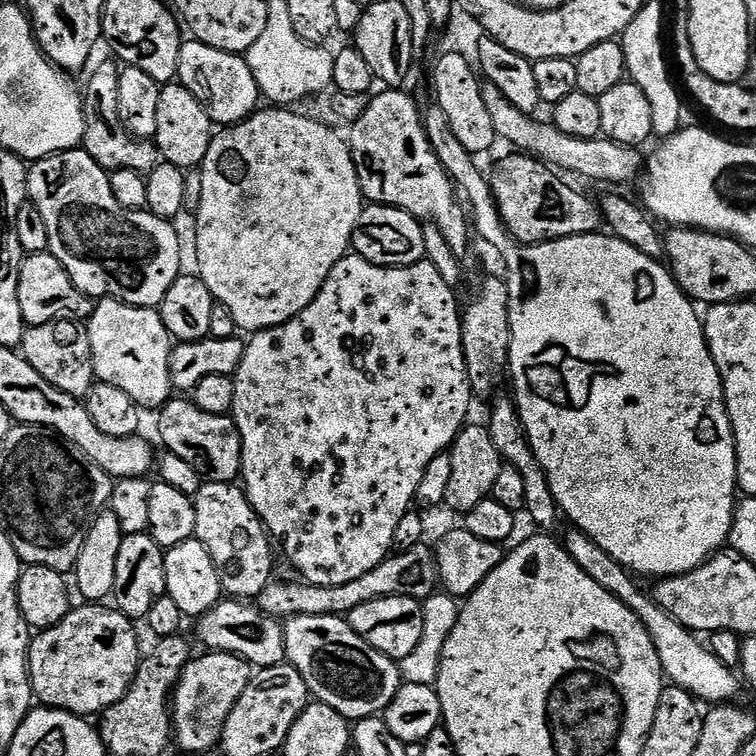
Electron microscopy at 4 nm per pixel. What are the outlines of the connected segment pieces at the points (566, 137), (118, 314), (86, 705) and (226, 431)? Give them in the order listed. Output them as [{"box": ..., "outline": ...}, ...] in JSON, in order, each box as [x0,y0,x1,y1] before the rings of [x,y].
[{"box":[481,79,642,184],"outline":[[[481,79],[482,102],[486,102],[486,111],[490,114],[490,122],[494,122],[494,130],[501,141],[513,144],[520,154],[533,156],[541,164],[547,164],[561,173],[573,172],[584,180],[597,180],[600,184],[624,184],[627,180],[635,181],[642,170],[641,149],[630,144],[619,144],[603,135],[594,138],[574,138],[570,134],[562,134],[555,124],[535,120],[535,115],[510,106],[510,101],[494,82]]]},{"box":[86,300,174,410],"outline":[[[101,300],[93,307],[86,327],[92,351],[92,368],[99,383],[122,390],[136,406],[145,404],[156,410],[169,403],[174,392],[170,378],[170,354],[174,341],[168,335],[157,309],[135,308],[123,304],[121,300]]]},{"box":[28,606,140,718],"outline":[[[112,606],[73,607],[54,626],[37,631],[28,645],[33,697],[45,708],[96,718],[121,700],[140,668],[137,625]]]},{"box":[159,398,242,484],"outline":[[[176,398],[159,409],[160,440],[167,451],[190,462],[201,481],[210,484],[231,484],[240,476],[242,442],[240,431],[231,415],[206,414],[184,398]]]}]

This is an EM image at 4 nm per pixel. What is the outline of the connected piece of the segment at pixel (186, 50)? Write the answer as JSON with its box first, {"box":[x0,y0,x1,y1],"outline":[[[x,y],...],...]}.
{"box":[177,39,261,127],"outline":[[[194,39],[183,41],[179,48],[177,79],[190,90],[215,125],[231,127],[249,118],[257,109],[261,92],[245,57],[218,50]]]}

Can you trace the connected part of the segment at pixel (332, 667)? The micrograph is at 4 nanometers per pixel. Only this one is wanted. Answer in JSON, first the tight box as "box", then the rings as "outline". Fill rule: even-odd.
{"box":[284,616,402,722],"outline":[[[294,616],[284,624],[286,660],[296,667],[306,682],[309,693],[319,703],[338,710],[349,722],[365,720],[367,716],[380,716],[394,698],[402,683],[400,665],[386,654],[374,650],[348,624],[344,616]]]}

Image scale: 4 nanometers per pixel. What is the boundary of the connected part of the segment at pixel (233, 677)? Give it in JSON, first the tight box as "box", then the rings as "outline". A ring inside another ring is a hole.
{"box":[170,650,254,752],"outline":[[[212,650],[204,655],[208,656],[197,655],[188,661],[170,697],[174,744],[184,752],[208,752],[217,747],[234,702],[242,698],[254,675],[252,665],[235,652]]]}

